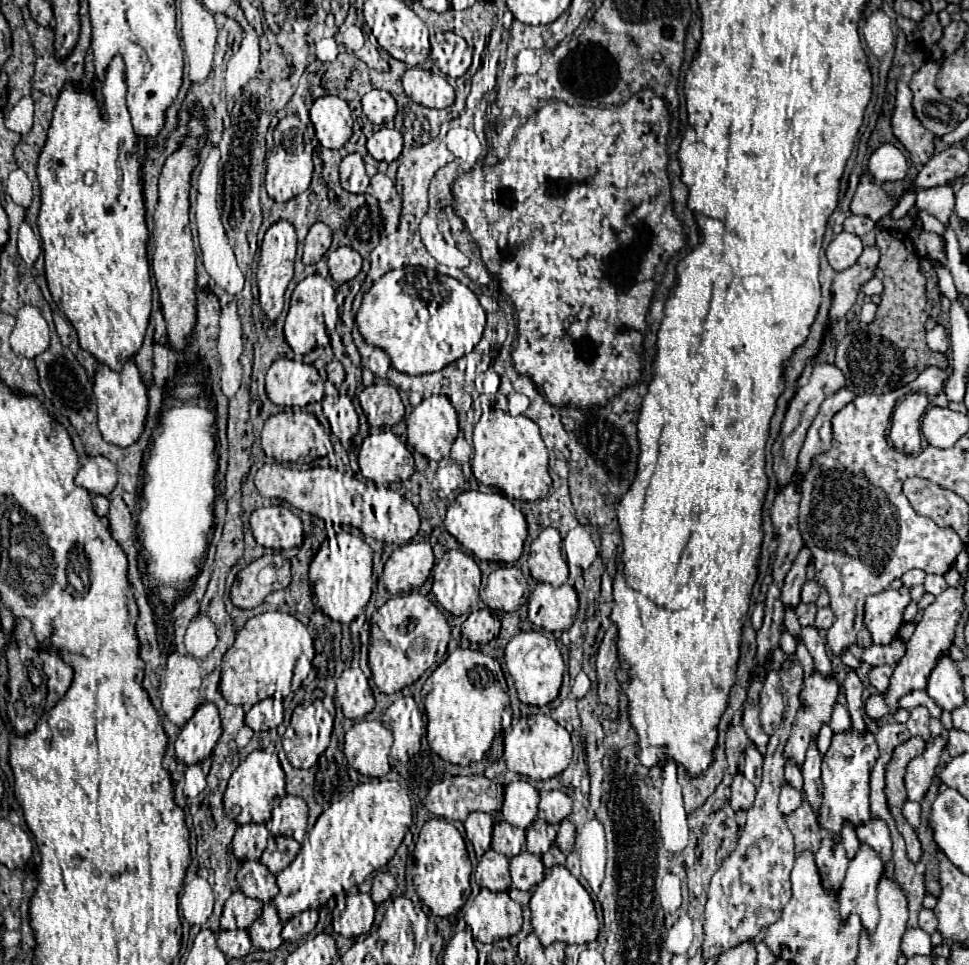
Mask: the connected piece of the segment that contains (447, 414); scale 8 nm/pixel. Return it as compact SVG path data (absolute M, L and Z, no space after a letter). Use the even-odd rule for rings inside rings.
M445 395L423 399L407 417L407 441L427 459L441 461L457 437L457 413Z

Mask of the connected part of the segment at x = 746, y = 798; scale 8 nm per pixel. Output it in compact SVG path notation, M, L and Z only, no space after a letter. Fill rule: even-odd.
M741 773L735 775L733 783L731 783L731 809L733 811L743 811L743 809L749 809L755 801L755 787L753 783L749 783Z

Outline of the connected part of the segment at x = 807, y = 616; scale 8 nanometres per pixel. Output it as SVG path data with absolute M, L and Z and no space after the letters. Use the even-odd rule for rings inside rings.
M801 603L797 609L795 609L797 617L799 617L799 623L801 627L813 627L813 621L815 621L815 613L817 613L817 605L805 605Z

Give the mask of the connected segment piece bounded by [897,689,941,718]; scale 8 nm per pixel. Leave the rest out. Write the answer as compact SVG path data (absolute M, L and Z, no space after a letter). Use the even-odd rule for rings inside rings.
M923 689L923 691L909 691L907 695L903 695L903 697L899 699L897 705L899 705L901 709L915 709L917 705L925 705L925 707L929 709L931 717L941 717L941 709L939 709L939 705L937 705L929 695L927 695L925 689Z

